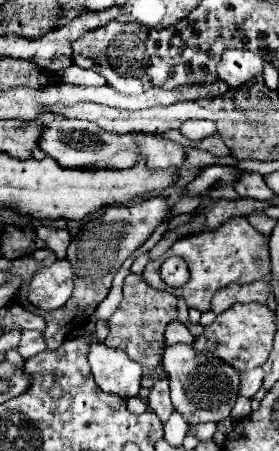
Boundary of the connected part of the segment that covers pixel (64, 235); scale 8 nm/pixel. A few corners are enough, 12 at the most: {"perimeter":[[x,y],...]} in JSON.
{"perimeter":[[38,228],[38,238],[58,256],[66,258],[68,230]]}

